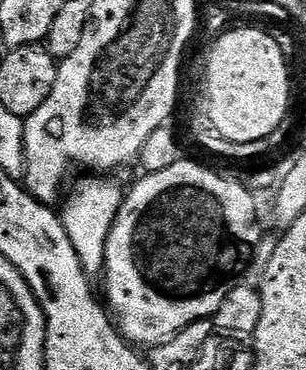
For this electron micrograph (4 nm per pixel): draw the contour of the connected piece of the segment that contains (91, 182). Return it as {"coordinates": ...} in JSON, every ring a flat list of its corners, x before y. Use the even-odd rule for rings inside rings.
{"coordinates":[[83,175,83,178,71,189,71,194,62,202,61,216,63,226,69,235,69,243,73,243,73,251,77,251,77,259,81,259,81,267,88,275,103,273,105,263,105,243,109,239,109,231,119,214,119,208,125,196,124,186,119,186,111,175]]}

